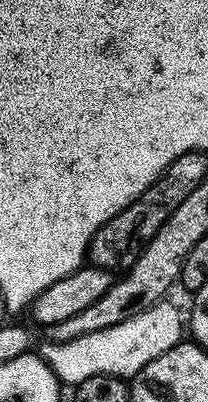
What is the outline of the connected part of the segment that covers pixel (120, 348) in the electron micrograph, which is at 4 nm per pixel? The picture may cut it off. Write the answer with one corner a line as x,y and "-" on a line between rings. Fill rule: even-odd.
162,300
153,306
149,306
145,310
134,314
125,321
121,321
115,325
109,325
102,330
95,332
87,332
78,338
72,338
69,342
51,342
44,341
42,347
38,347
38,354
53,369
54,374
62,383
76,384
87,380
91,376
103,375
105,377
131,378
134,374
142,369
147,363
161,355
165,351
169,351
171,347
176,346
182,339
185,328
183,325
183,314
170,300

